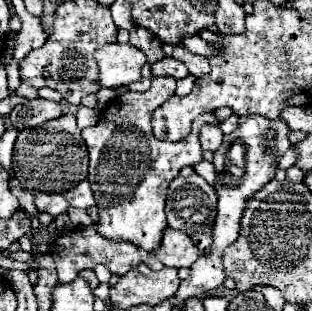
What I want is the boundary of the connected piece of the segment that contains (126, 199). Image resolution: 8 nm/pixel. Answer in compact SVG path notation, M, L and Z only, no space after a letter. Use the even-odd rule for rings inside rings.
M152 76L152 86L146 92L124 92L118 98L114 98L104 112L100 114L100 122L92 128L82 130L82 138L88 146L88 154L90 154L90 170L88 170L88 180L92 182L92 190L96 194L98 200L98 212L100 212L100 232L106 238L112 240L128 240L134 242L136 246L144 248L144 250L156 250L160 246L160 238L166 224L166 214L164 214L164 202L166 202L166 188L168 184L180 174L180 170L184 166L194 166L198 162L204 160L204 150L200 146L200 129L204 124L220 124L220 118L216 114L202 114L196 118L192 124L191 133L182 140L182 142L162 142L156 140L152 134L152 126L150 126L150 116L152 112L166 102L170 96L174 96L176 90L176 78L172 76Z

